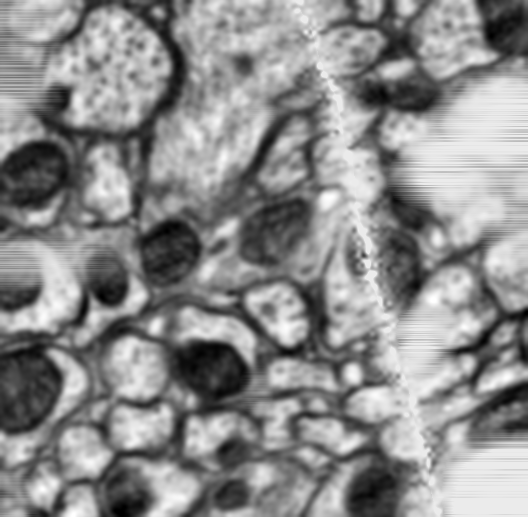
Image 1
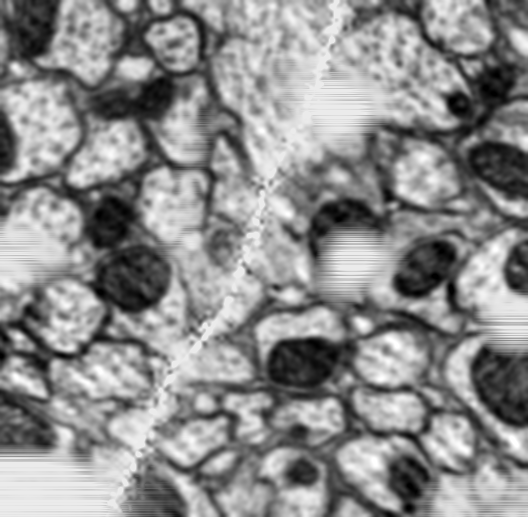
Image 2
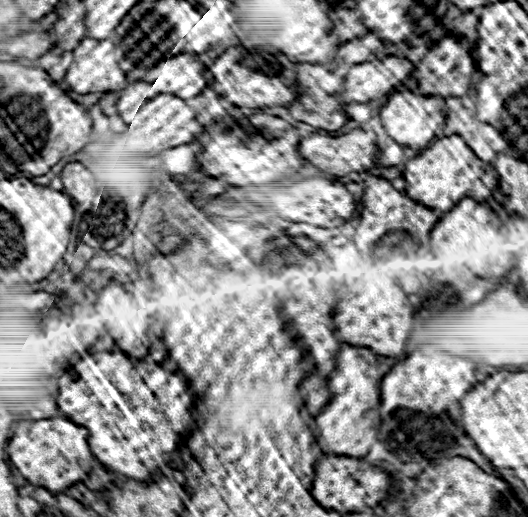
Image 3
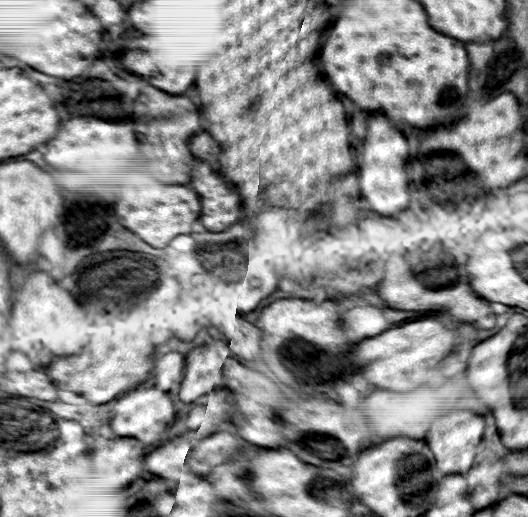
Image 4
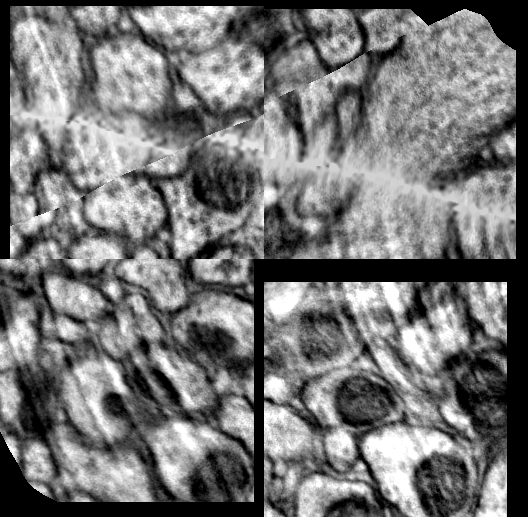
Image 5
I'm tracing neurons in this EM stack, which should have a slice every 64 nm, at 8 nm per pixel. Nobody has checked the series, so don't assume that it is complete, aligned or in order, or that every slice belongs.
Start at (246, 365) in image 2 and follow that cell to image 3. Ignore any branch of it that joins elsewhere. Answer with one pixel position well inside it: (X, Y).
(359, 151)

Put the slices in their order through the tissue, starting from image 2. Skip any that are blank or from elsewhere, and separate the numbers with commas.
2, 1, 4, 5, 3

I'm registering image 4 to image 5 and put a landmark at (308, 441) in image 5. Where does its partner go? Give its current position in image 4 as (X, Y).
(442, 332)

